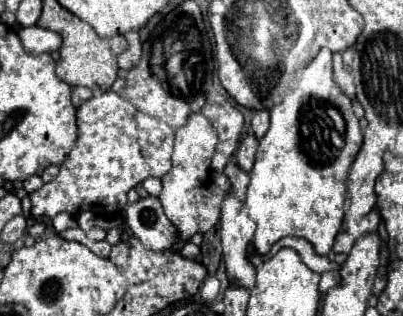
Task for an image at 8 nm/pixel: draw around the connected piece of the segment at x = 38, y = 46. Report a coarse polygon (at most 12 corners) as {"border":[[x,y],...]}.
{"border":[[22,27],[18,37],[30,53],[56,51],[62,37],[46,27]]}

